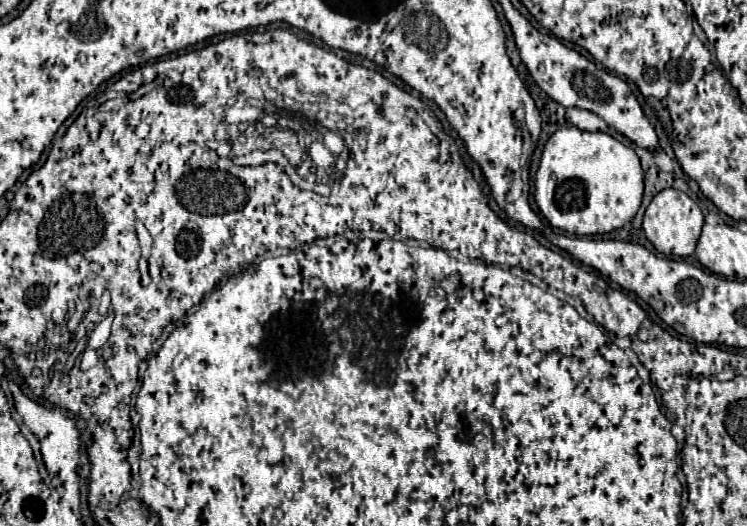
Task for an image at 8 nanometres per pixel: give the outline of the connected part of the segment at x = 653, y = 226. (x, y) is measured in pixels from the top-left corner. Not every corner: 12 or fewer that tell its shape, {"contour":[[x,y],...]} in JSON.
{"contour":[[659,191],[643,217],[665,257],[689,257],[703,227],[683,191]]}

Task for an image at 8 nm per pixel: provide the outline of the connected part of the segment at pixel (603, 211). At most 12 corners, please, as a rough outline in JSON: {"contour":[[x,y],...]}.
{"contour":[[557,129],[535,203],[557,229],[597,235],[641,207],[635,151]]}

